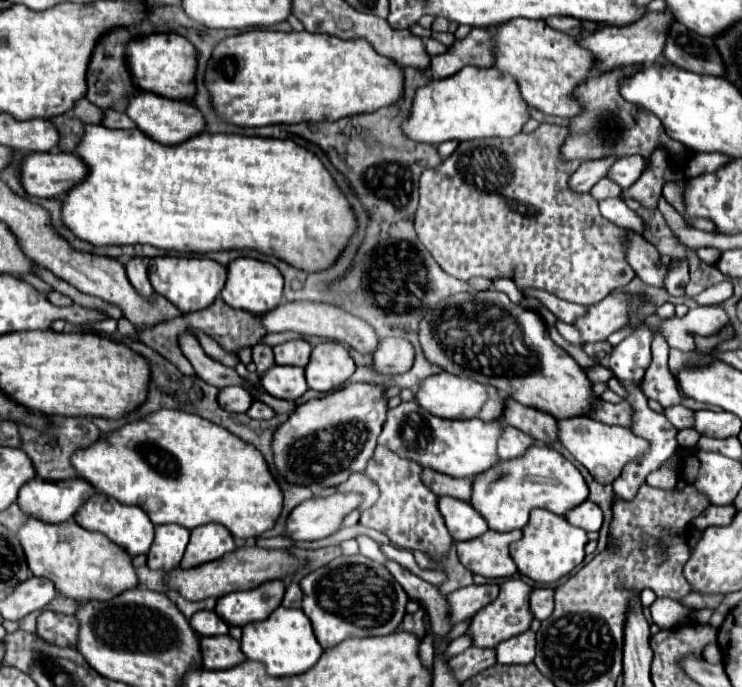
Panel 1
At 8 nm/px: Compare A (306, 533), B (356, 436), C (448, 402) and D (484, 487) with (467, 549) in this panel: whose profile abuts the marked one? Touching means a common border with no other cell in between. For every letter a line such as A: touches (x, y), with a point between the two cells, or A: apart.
A: apart
B: apart
C: apart
D: touches (505, 531)

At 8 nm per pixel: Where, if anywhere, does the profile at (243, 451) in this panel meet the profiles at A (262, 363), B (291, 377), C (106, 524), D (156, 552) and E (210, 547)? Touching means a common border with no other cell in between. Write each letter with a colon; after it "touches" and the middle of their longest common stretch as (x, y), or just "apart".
A: apart
B: apart
C: touches (128, 504)
D: touches (173, 522)
E: touches (219, 523)

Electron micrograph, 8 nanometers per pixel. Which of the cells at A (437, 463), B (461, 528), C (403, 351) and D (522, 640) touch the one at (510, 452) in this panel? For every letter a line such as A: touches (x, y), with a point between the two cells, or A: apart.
A: touches (498, 441)
B: apart
C: apart
D: apart

